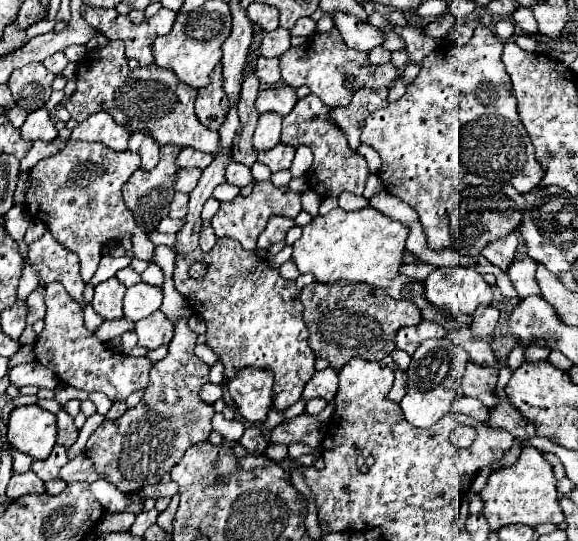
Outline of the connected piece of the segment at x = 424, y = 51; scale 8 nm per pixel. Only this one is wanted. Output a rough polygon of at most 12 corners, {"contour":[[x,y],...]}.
{"contour":[[395,27],[409,63],[421,63],[437,47],[421,29]]}

